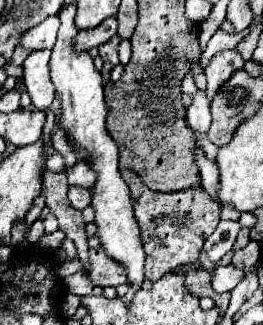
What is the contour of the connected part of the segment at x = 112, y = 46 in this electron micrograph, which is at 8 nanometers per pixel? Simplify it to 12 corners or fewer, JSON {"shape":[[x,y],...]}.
{"shape":[[112,37],[100,45],[104,63],[118,65],[120,37]]}

